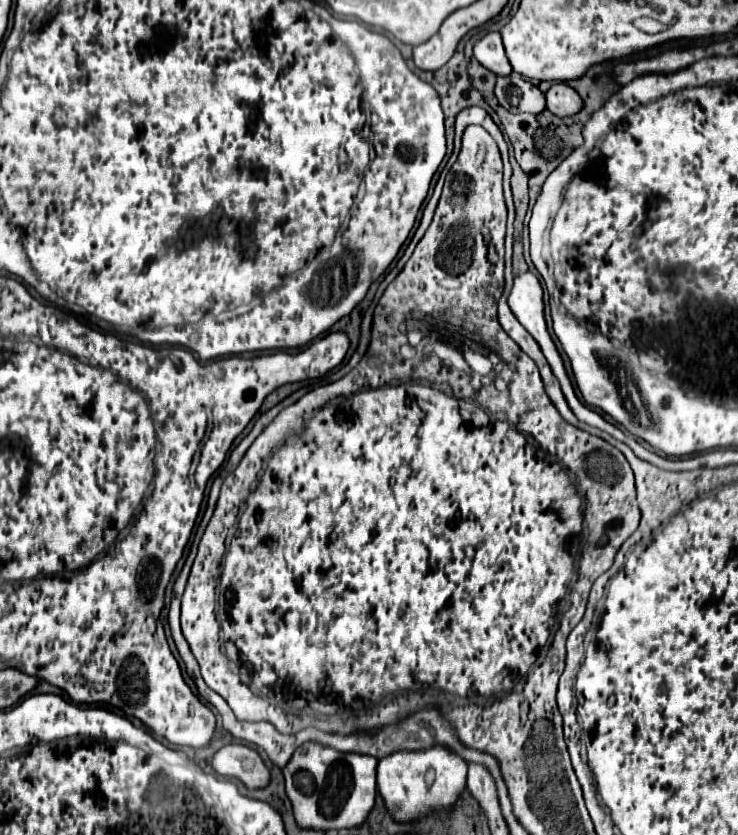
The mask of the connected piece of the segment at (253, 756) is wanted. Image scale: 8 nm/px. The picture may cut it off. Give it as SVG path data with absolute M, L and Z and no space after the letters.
M241 744L223 746L213 758L213 768L221 776L241 780L247 788L265 788L271 778L261 756L253 748Z

